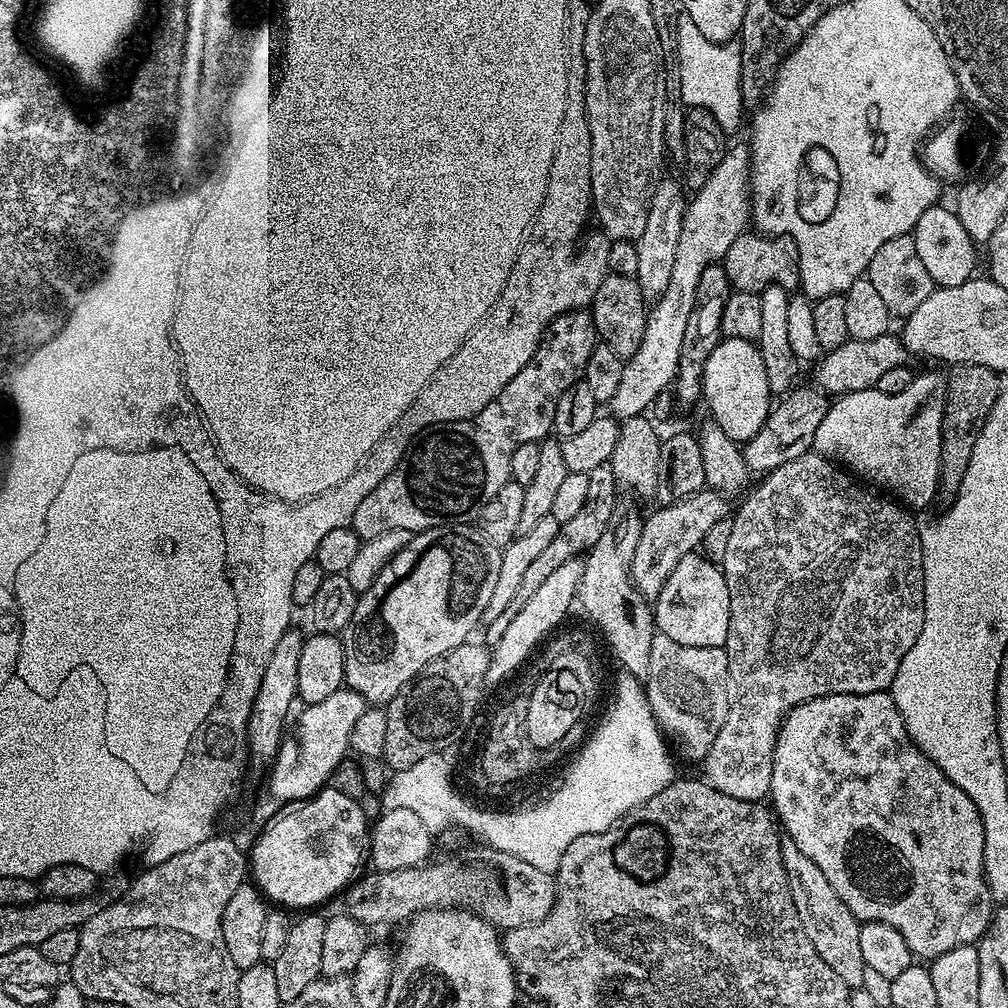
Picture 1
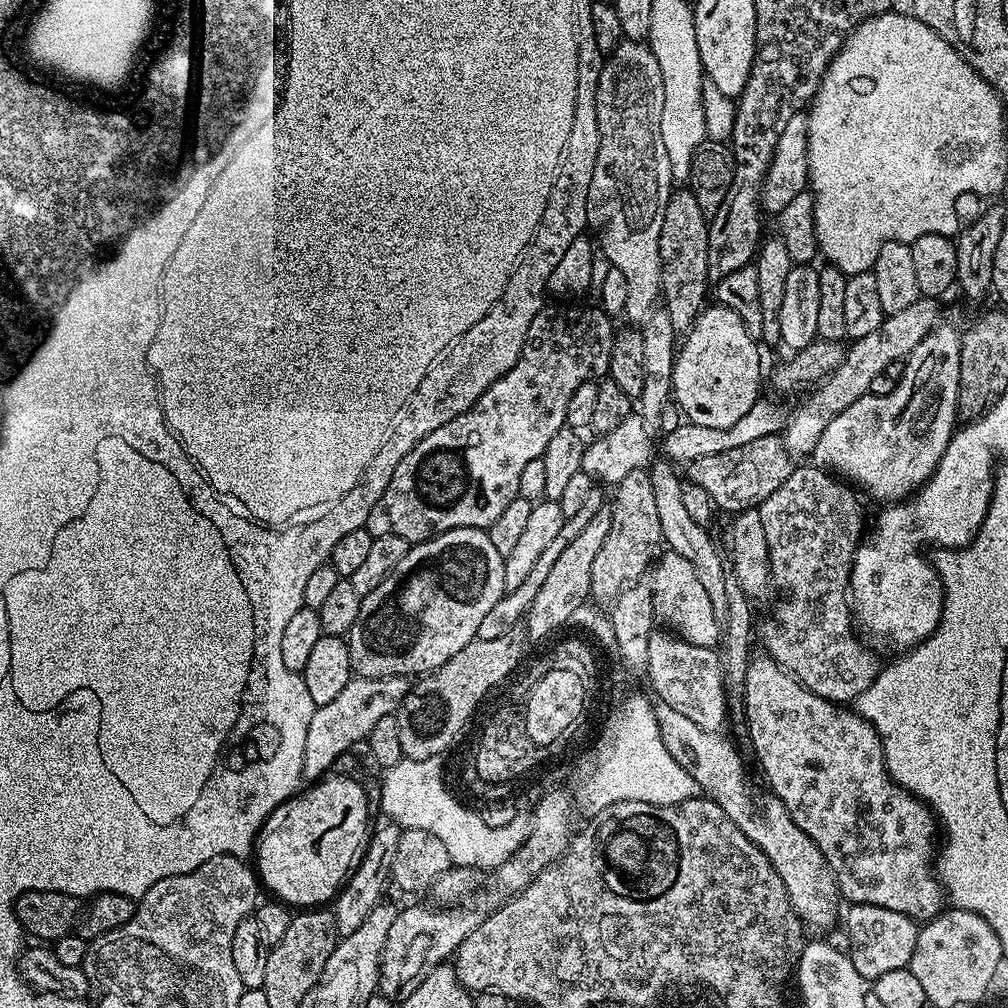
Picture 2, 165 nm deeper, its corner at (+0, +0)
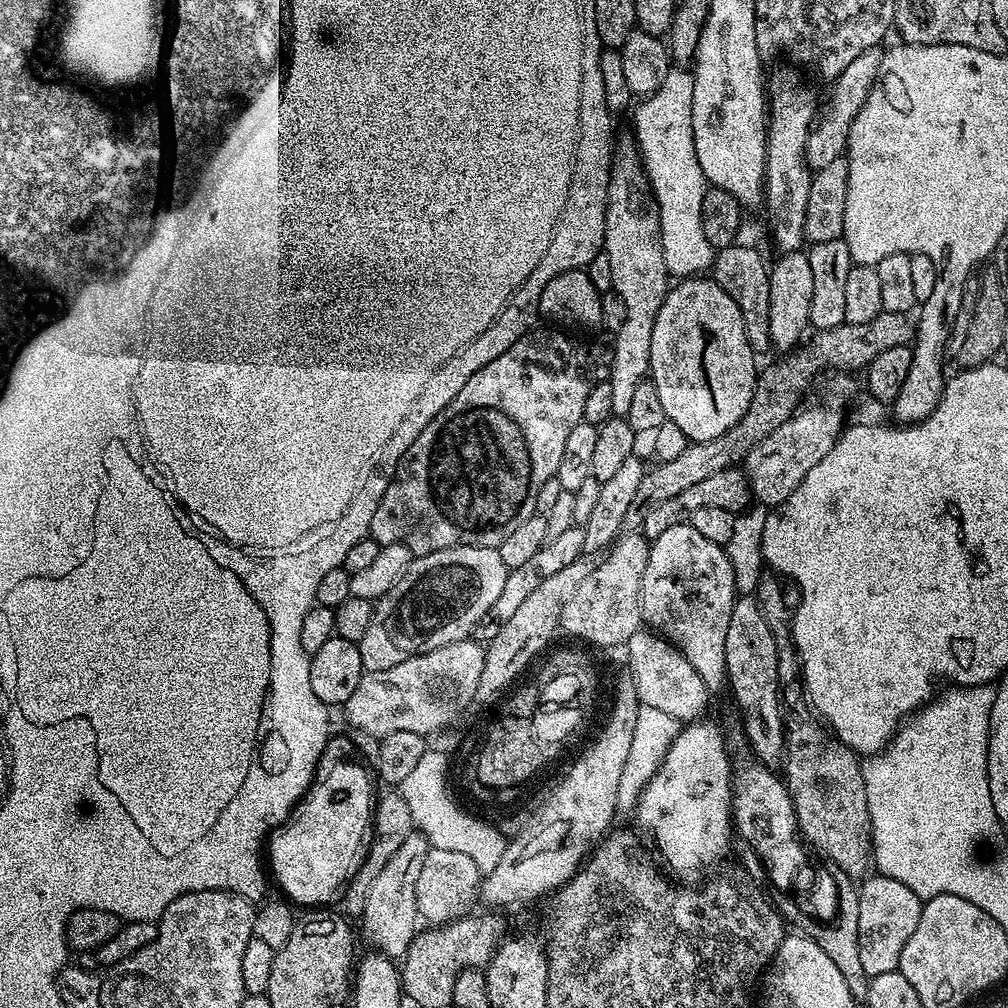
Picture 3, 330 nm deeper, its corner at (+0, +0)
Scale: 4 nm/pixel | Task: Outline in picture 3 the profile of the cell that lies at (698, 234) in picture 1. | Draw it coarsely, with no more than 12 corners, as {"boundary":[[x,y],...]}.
{"boundary":[[864,51],[831,85],[807,136],[810,168],[847,151],[850,126],[879,79]]}

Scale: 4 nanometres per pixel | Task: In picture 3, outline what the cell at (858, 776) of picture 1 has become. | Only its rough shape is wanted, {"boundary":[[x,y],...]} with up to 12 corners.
{"boundary":[[737,598],[726,630],[726,684],[751,755],[786,747],[776,643],[760,605]]}

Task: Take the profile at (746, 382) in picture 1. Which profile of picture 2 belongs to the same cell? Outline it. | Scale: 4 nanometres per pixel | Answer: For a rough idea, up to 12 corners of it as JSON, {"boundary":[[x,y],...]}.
{"boundary":[[734,310],[679,341],[687,423],[734,426],[761,399],[760,352]]}

